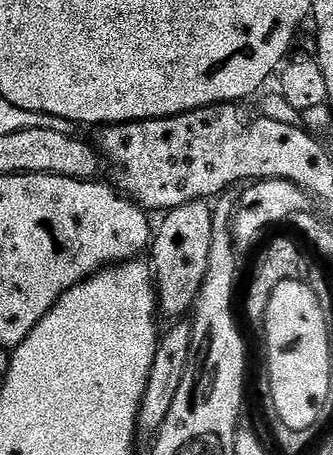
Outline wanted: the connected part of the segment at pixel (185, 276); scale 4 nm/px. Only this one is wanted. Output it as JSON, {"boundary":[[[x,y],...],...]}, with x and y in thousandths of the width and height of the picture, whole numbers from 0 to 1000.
{"boundary":[[[589,437],[580,446],[535,451],[483,481],[492,484],[480,501],[465,501],[450,534],[450,585],[462,598],[477,681],[489,690],[495,684],[508,703],[529,705],[586,677],[589,655],[601,651],[619,582],[631,576],[631,530],[643,521],[637,455],[616,440]]]}

